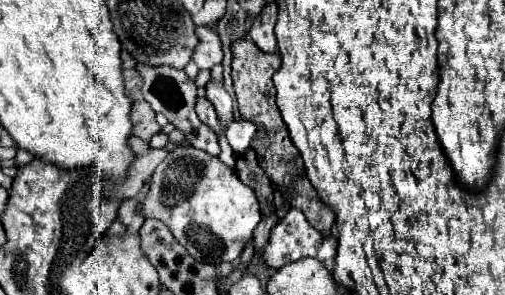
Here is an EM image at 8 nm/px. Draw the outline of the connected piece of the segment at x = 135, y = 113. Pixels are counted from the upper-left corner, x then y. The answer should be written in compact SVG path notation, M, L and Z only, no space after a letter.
M139 101L133 105L131 123L133 123L133 135L143 139L145 143L149 143L151 137L161 131L159 123L155 121L155 111L147 101Z

